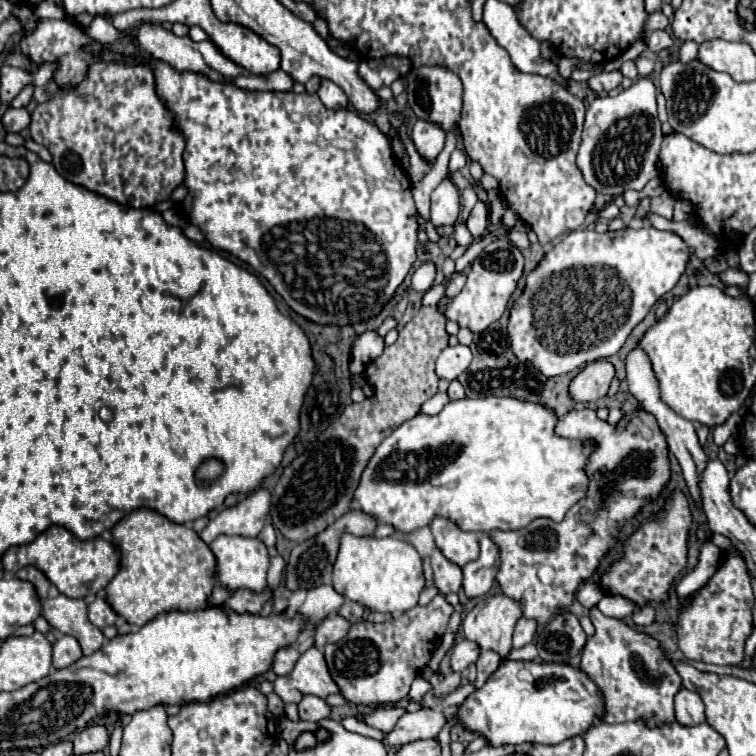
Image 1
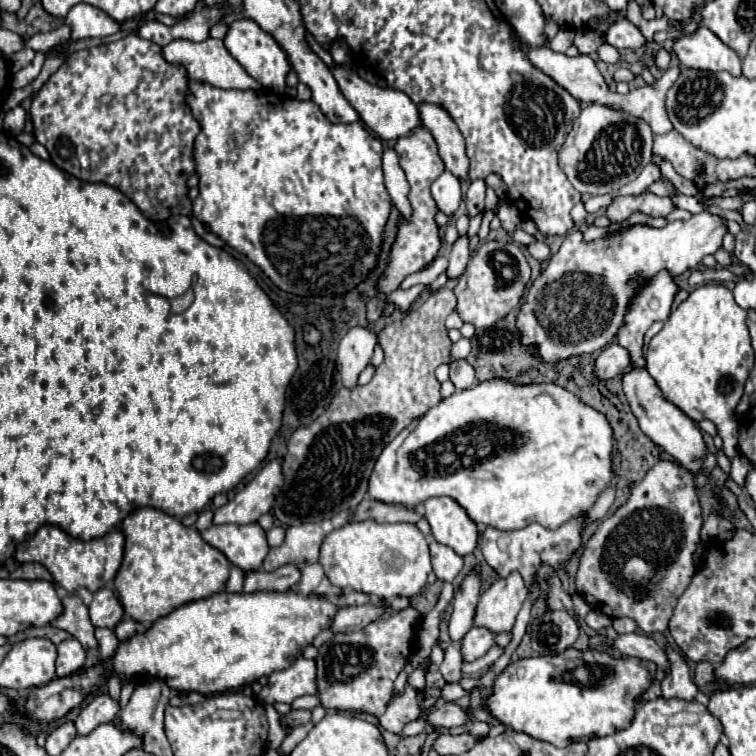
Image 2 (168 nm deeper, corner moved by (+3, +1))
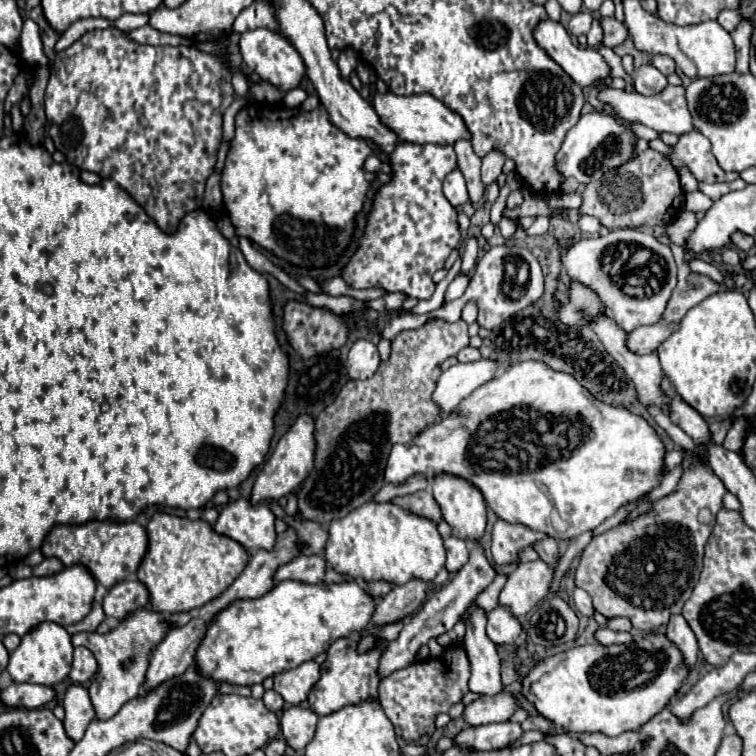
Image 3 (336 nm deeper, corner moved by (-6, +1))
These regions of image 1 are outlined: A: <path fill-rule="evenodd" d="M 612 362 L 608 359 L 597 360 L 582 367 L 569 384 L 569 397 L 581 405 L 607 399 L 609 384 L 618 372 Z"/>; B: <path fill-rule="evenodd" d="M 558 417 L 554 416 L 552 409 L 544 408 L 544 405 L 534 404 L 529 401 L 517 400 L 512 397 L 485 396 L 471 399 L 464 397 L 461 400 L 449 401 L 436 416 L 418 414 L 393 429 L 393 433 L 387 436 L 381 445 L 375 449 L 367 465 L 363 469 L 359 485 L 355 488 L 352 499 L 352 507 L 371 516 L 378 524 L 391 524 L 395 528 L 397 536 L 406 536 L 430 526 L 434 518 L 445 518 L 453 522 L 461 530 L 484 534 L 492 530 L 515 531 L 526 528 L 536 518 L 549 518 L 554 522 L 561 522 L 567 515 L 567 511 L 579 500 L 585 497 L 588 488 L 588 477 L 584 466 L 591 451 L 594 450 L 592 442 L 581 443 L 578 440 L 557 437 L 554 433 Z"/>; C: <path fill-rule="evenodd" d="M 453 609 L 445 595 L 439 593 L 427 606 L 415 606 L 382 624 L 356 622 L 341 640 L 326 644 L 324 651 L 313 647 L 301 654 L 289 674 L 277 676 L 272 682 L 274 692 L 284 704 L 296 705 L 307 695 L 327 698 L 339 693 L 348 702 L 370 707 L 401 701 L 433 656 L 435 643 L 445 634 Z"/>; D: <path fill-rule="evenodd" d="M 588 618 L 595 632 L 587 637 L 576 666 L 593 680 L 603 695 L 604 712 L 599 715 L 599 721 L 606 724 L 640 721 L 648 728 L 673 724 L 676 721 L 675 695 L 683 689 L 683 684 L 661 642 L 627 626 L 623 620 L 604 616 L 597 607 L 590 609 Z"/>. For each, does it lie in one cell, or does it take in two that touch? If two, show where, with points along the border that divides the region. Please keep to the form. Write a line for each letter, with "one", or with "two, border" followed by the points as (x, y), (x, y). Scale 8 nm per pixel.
A: one
B: one
C: two, border (324, 651), (323, 655), (329, 674), (340, 689), (340, 692)
D: one

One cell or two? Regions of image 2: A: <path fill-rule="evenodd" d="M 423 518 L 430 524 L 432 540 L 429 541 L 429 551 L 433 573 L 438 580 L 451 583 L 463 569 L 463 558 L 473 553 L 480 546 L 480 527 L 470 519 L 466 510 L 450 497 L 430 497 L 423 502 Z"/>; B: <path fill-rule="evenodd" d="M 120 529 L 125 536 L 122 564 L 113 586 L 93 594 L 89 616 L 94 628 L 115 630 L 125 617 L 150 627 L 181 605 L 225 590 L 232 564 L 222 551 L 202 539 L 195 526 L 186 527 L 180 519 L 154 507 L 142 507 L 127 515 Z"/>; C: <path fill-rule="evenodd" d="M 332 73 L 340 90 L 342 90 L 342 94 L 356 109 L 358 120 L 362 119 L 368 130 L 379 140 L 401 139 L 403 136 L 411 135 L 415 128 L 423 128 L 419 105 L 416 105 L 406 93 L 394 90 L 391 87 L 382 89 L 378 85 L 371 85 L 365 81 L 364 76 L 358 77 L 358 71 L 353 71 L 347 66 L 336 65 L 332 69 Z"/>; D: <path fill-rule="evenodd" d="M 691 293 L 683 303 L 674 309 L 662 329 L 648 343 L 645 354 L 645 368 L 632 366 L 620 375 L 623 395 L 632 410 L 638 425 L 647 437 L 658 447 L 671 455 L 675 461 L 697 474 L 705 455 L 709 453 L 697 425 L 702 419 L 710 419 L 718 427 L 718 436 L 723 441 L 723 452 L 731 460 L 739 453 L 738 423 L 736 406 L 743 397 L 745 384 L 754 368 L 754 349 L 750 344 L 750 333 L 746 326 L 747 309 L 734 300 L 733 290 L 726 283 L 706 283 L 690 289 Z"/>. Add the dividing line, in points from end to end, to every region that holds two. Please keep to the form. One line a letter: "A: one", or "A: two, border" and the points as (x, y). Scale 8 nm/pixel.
A: two, border (432, 539), (446, 544), (463, 557)
B: two, border (113, 586), (119, 601), (126, 616)
C: one
D: two, border (646, 368), (661, 392), (696, 424)

